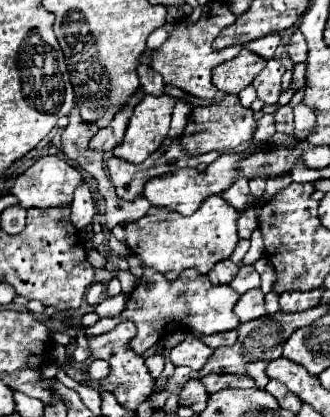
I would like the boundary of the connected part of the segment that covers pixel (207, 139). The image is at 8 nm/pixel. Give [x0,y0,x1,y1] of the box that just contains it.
[179,95,257,153]

